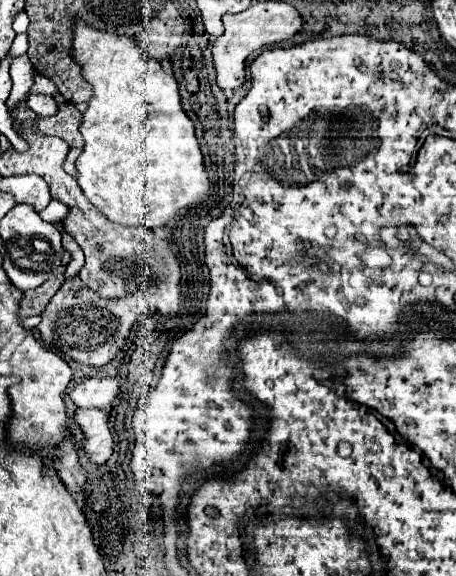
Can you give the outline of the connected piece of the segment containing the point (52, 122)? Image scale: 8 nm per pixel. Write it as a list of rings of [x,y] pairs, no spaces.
[[[62,103],[54,117],[38,117],[38,129],[44,135],[54,135],[64,139],[70,147],[82,149],[82,135],[78,131],[78,123],[82,113],[72,103]]]

